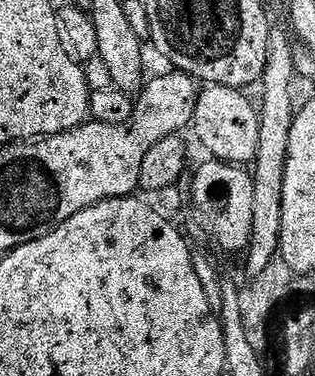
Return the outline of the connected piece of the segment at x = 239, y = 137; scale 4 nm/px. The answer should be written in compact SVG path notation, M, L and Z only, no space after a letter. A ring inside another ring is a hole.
M202 90L198 94L197 104L209 109L196 109L193 124L195 135L203 141L214 160L238 167L256 162L260 147L260 114L256 108L253 109L245 95L237 91Z

